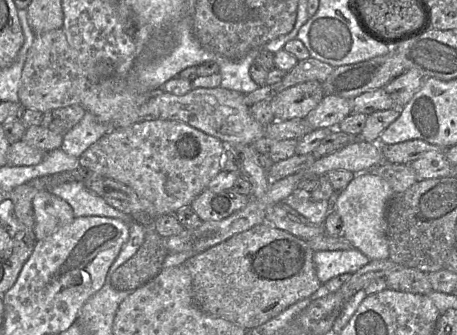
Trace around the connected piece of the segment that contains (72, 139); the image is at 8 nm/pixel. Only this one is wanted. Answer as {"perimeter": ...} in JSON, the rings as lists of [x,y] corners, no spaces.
{"perimeter":[[[85,113],[82,120],[63,135],[60,149],[79,159],[90,146],[111,130],[109,125],[93,114]]]}

